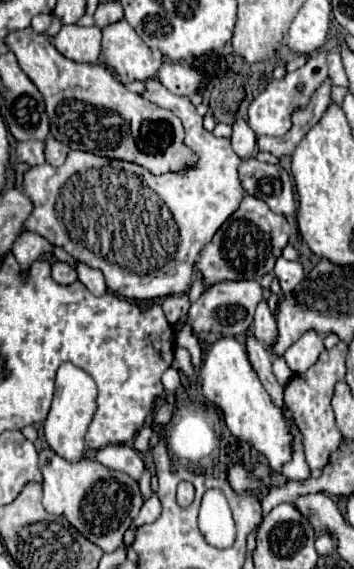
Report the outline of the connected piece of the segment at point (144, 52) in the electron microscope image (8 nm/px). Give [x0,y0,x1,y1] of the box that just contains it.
[102,19,164,85]

